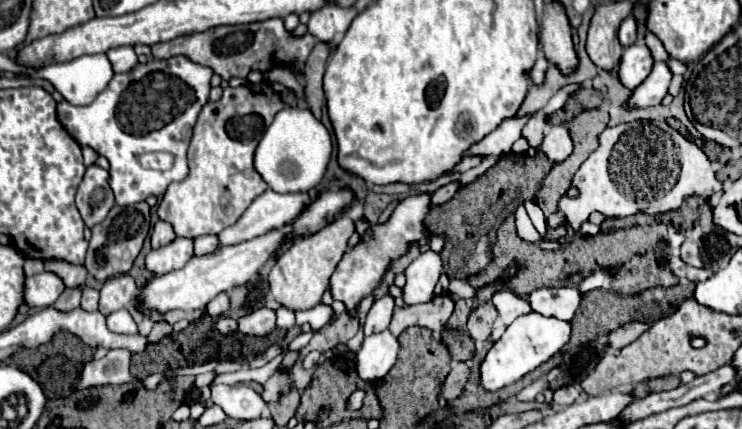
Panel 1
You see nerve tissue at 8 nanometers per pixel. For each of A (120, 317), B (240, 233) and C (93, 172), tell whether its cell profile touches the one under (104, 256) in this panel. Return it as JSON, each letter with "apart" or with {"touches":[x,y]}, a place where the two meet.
{"A":"apart","B":"apart","C":{"touches":[105,217]}}

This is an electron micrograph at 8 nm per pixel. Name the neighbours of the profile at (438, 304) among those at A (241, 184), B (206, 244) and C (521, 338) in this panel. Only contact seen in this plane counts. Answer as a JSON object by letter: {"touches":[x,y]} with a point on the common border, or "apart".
{"A":"apart","B":"apart","C":"apart"}

